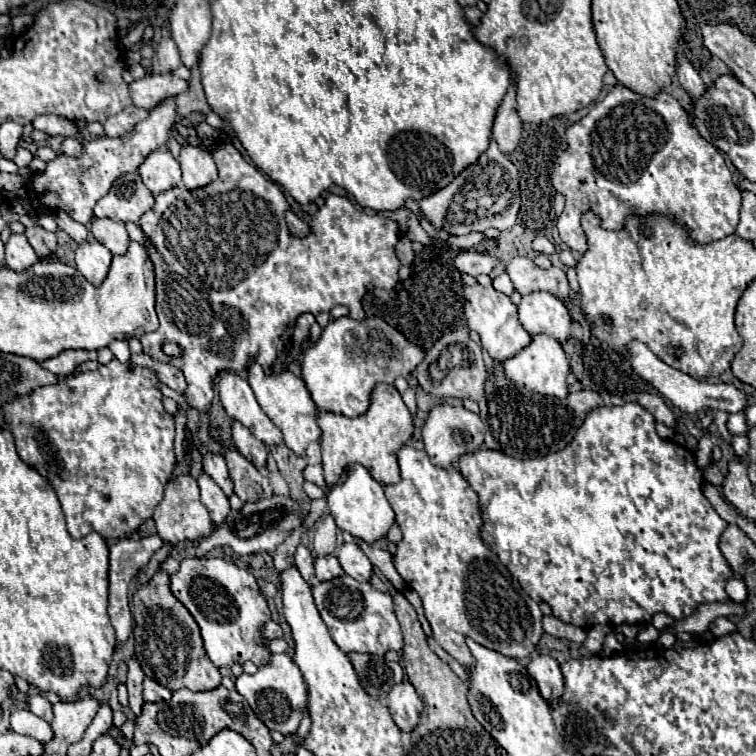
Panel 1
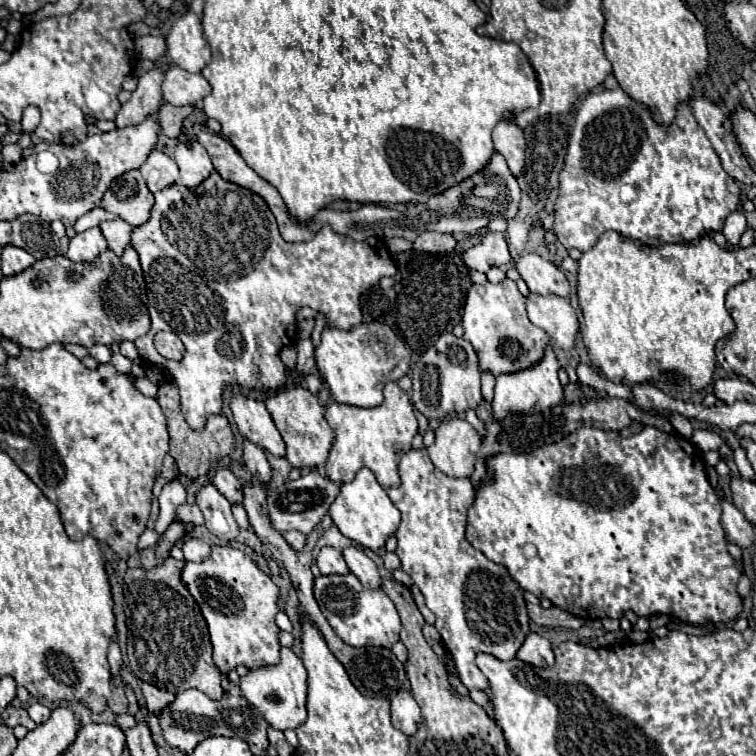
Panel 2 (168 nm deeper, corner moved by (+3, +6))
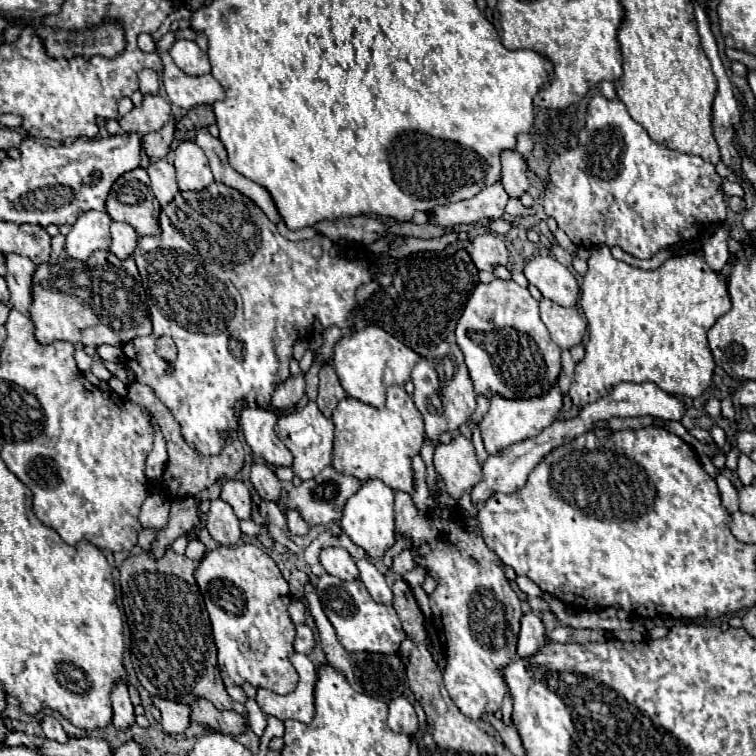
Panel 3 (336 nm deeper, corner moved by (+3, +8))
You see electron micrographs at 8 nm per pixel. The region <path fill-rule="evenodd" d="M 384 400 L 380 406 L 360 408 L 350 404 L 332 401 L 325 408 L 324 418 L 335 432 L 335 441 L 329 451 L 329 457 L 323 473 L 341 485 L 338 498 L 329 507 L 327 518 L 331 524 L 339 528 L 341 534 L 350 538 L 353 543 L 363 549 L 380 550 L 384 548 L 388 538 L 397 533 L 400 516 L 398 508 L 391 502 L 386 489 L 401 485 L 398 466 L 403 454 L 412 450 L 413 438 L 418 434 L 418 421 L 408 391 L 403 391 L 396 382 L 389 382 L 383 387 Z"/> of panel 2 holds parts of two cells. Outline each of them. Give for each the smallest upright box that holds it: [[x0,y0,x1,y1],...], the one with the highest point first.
[[323,382,418,489],[327,467,400,550]]

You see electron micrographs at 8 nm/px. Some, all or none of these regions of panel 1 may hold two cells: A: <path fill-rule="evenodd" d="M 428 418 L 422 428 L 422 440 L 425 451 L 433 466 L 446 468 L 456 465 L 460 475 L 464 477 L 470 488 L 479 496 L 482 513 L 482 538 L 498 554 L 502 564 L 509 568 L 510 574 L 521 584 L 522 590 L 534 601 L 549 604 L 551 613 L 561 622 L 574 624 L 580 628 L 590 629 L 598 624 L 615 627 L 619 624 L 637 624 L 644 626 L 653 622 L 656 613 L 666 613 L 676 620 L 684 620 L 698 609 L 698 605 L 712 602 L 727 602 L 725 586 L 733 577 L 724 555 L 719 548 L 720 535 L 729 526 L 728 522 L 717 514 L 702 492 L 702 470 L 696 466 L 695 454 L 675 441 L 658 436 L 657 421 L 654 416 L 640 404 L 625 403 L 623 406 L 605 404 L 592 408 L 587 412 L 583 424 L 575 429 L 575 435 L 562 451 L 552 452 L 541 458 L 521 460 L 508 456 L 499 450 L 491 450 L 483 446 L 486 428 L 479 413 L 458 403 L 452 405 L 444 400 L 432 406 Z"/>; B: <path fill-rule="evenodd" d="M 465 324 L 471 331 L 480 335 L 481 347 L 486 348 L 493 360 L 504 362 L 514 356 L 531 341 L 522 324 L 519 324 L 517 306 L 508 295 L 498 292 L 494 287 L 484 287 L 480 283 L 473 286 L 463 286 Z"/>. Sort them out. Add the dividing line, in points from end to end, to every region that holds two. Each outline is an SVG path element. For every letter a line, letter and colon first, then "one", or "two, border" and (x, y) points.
A: two, border (482, 446), (474, 451), (464, 453), (456, 461), (456, 464)
B: one

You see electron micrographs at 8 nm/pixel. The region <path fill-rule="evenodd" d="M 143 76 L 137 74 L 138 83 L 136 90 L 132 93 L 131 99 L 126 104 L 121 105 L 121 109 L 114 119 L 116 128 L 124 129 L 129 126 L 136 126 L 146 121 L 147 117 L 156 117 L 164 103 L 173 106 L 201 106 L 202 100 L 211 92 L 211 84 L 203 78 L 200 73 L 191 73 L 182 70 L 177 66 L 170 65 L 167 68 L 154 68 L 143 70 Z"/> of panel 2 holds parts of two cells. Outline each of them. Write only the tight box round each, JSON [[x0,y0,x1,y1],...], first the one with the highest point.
[[162,66,211,106],[114,68,166,129]]

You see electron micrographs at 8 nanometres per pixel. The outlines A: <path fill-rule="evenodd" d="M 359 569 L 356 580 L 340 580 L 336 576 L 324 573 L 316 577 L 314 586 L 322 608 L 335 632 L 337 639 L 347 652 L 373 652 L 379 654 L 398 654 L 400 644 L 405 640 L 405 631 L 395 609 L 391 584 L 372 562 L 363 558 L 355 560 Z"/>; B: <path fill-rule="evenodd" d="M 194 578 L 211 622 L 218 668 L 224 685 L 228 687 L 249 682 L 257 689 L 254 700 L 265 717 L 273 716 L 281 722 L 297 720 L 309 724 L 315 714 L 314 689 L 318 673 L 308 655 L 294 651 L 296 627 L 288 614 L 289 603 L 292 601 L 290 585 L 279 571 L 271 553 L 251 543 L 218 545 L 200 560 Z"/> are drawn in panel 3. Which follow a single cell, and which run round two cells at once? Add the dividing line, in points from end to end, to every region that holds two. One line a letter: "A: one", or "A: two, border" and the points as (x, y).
A: two, border (357, 579), (376, 601), (391, 604)
B: two, border (293, 650), (288, 659), (297, 675), (294, 688), (284, 694), (267, 687), (256, 688)

